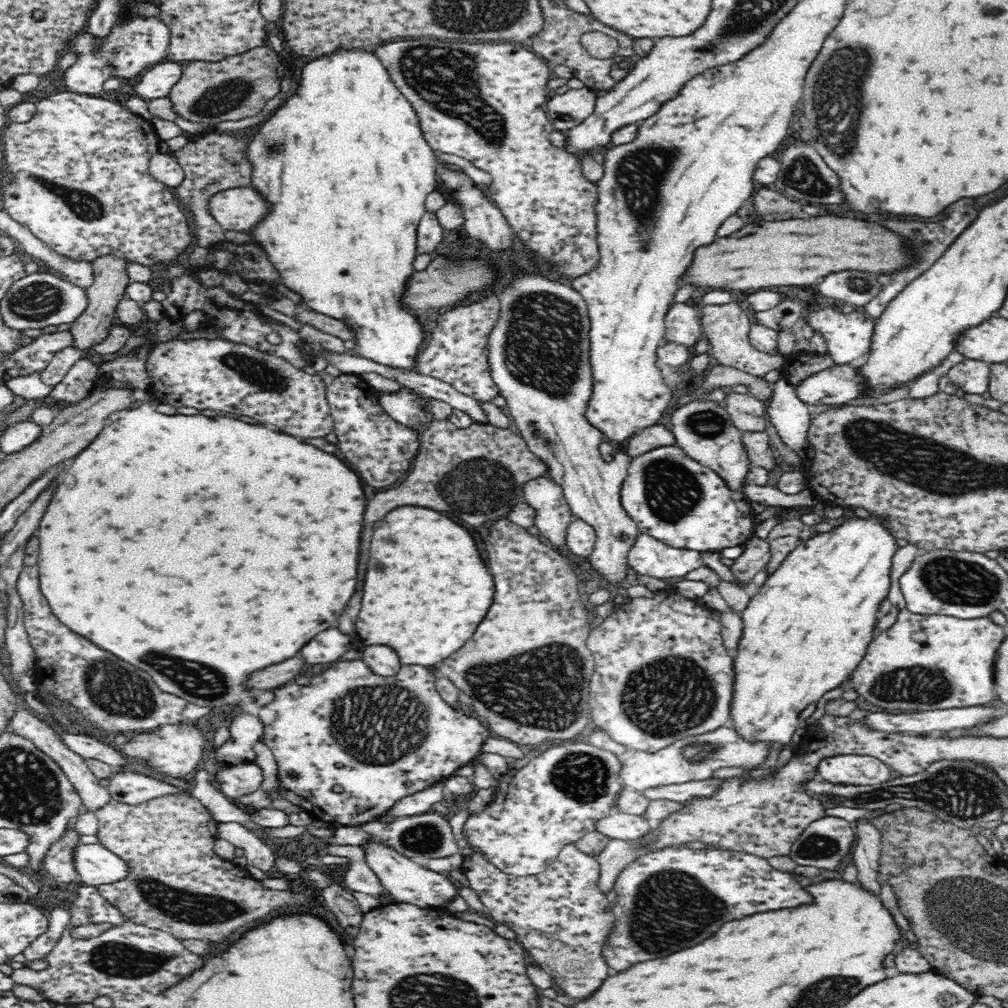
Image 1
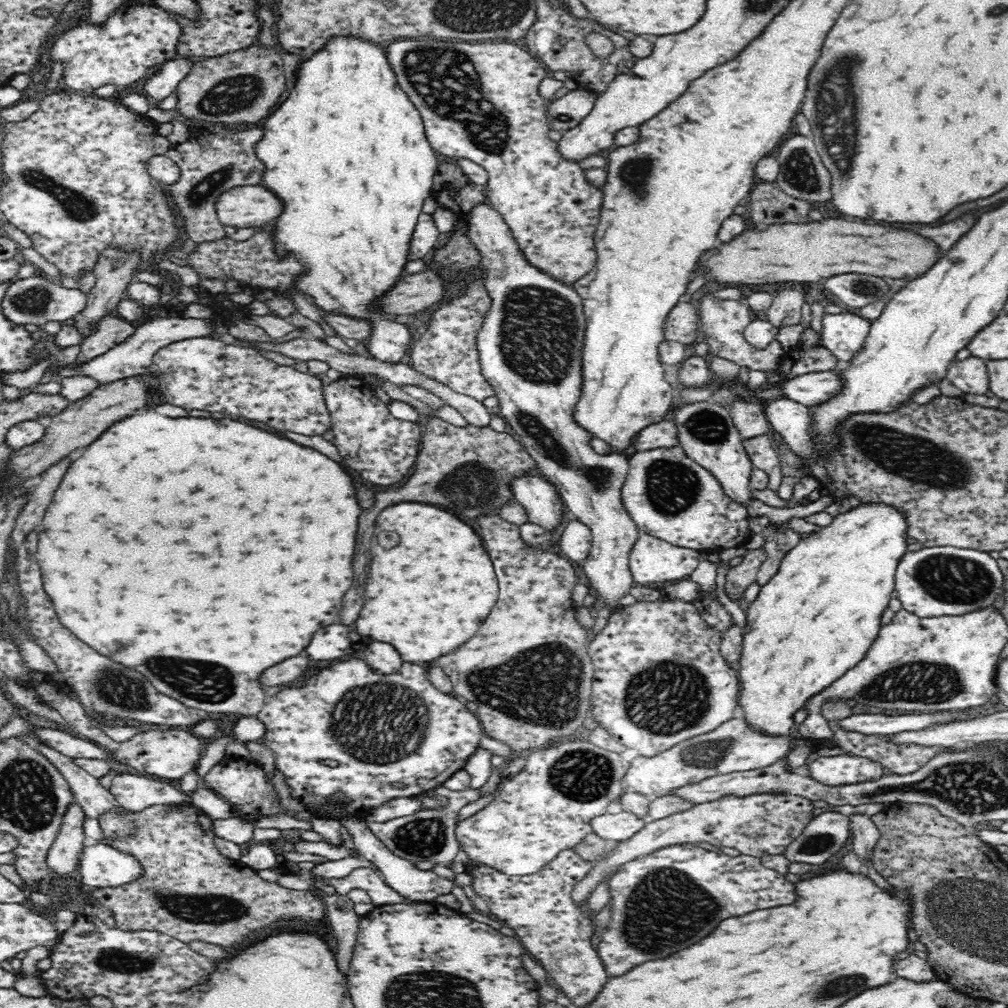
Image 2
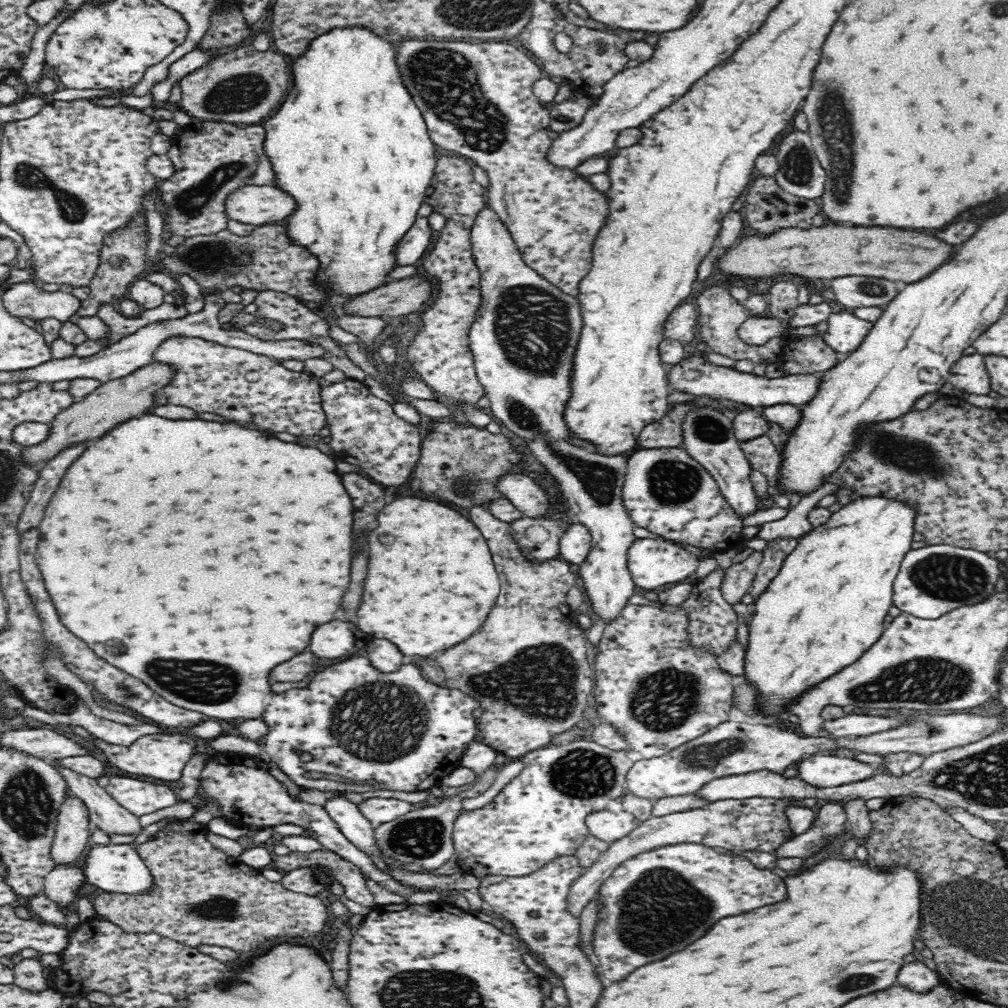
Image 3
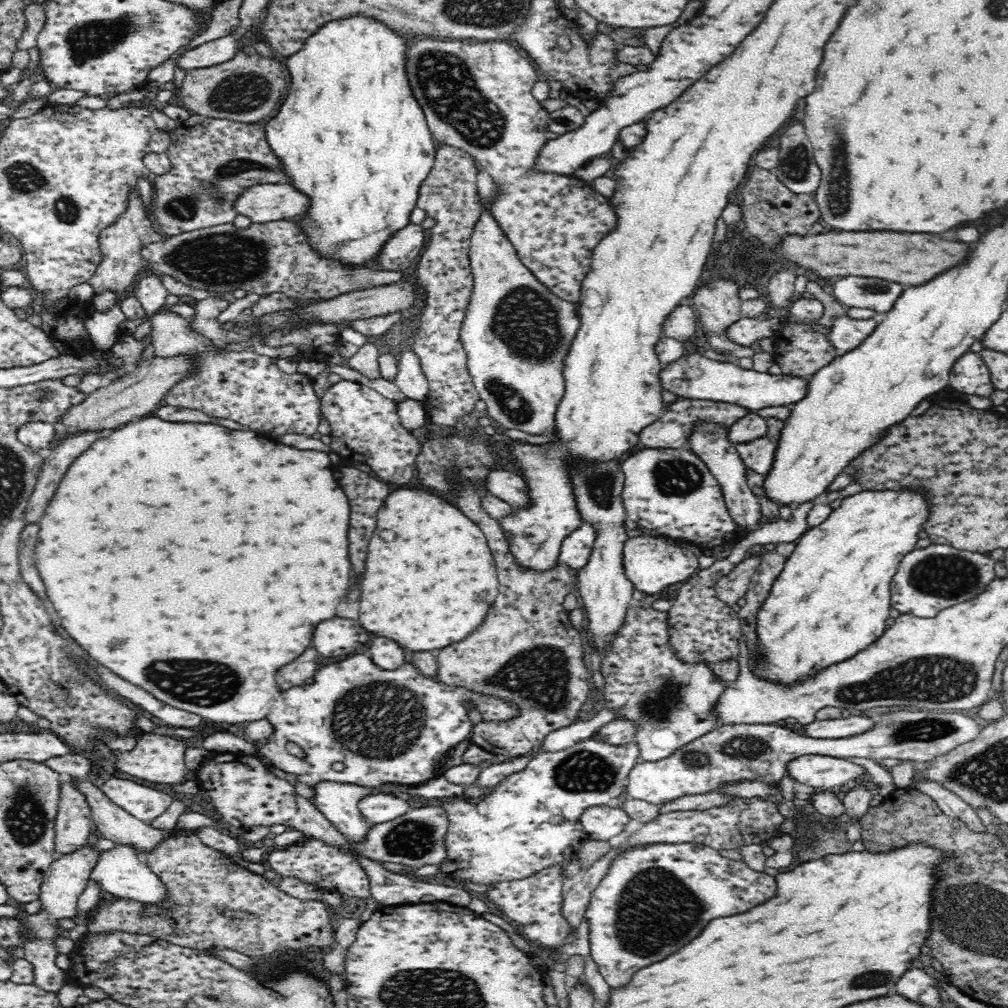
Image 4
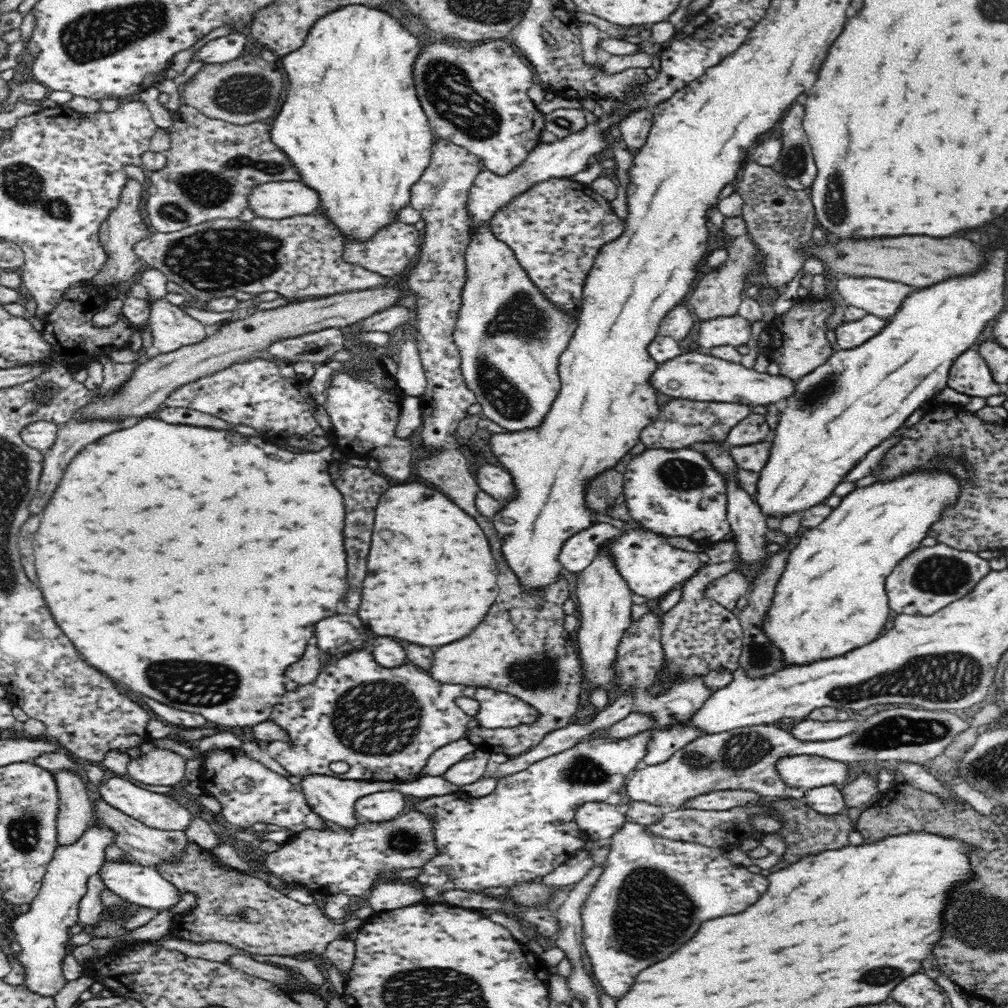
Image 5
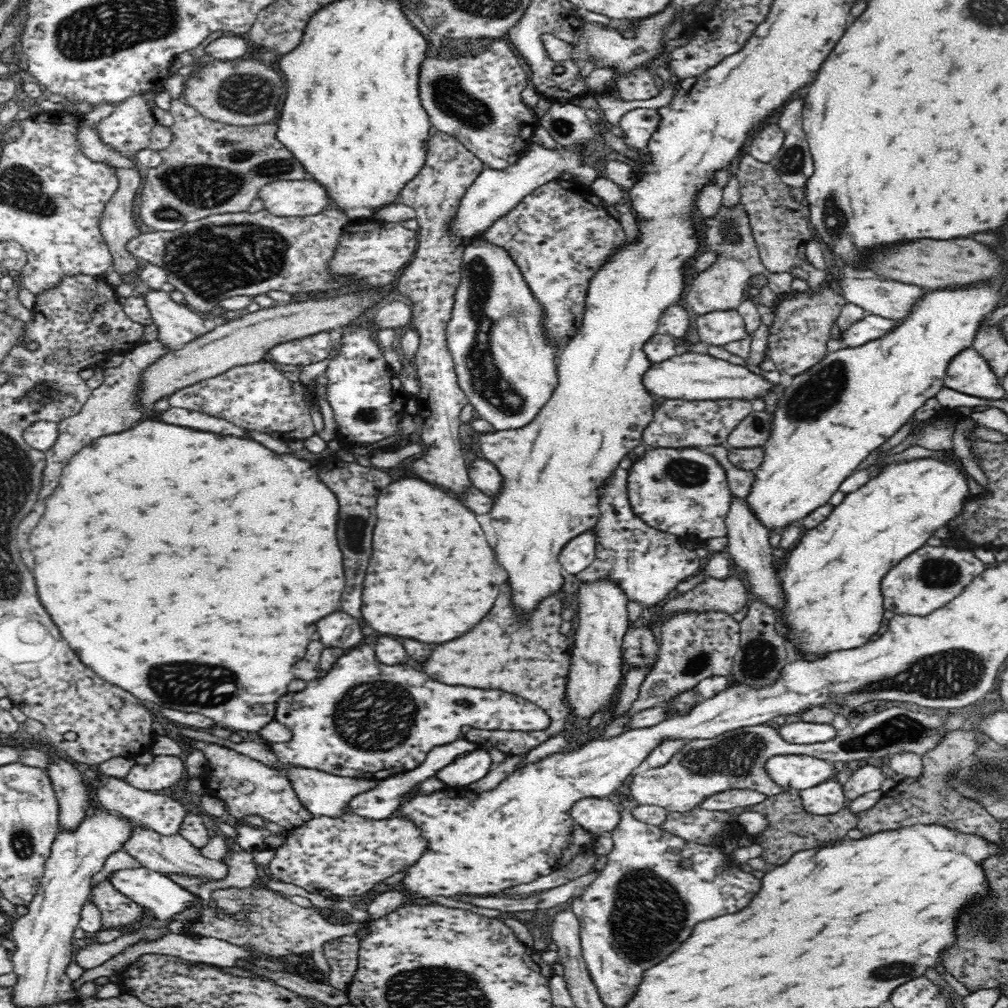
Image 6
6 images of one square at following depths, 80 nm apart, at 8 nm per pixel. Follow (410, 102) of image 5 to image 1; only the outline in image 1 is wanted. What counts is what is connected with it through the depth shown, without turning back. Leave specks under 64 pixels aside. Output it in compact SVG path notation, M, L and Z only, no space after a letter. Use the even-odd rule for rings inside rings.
M367 48L364 50L339 51L331 56L313 60L305 65L302 70L302 80L300 80L298 88L292 96L288 98L287 102L276 110L275 114L269 117L268 120L258 128L258 131L253 134L253 137L249 138L249 141L245 144L245 154L243 155L251 168L250 187L263 198L263 201L267 205L263 217L249 230L251 236L250 240L252 243L258 244L264 251L268 262L274 267L275 272L278 273L278 283L282 284L282 286L286 286L288 290L292 290L294 294L298 294L298 296L302 298L302 303L308 309L313 310L323 317L329 317L330 319L334 319L334 321L340 321L343 325L346 325L346 328L351 330L352 344L356 344L356 352L358 352L362 358L365 358L367 361L375 362L376 365L387 366L388 369L408 373L420 373L418 372L418 358L421 356L422 350L425 349L426 328L424 328L424 324L420 322L420 318L416 316L416 312L406 306L405 294L406 290L409 289L409 282L416 271L414 268L414 260L417 257L418 225L424 213L427 212L425 205L426 198L434 189L438 188L436 183L436 167L439 164L433 153L433 148L423 137L417 116L412 106L406 101L406 98L403 98L402 93L392 84L390 77L388 77L386 73L386 68L380 65L378 59L374 57L373 52L367 51Z

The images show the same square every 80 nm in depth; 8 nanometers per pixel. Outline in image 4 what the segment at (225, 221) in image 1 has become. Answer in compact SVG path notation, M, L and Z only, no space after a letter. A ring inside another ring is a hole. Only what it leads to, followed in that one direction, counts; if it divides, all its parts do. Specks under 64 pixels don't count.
M262 184L246 187L233 200L231 206L238 216L246 216L252 223L296 219L307 209L306 196L299 194L290 184Z

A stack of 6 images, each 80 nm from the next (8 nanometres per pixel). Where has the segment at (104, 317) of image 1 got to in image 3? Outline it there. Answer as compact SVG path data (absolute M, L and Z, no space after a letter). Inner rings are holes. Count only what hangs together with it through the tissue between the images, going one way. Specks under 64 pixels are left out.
M138 216L134 218L134 223L131 226L126 226L125 230L118 230L105 238L98 268L88 286L91 290L90 294L87 299L83 300L82 308L78 310L76 316L80 318L96 317L100 306L118 304L118 300L124 298L129 286L146 268L146 260L148 259L146 234L148 234L146 217Z

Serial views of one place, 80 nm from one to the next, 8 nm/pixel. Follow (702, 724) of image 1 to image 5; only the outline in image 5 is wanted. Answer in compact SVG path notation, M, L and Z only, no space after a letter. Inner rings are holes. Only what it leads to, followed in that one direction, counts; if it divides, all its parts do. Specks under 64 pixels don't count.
M644 609L634 610L611 662L609 695L611 699L618 699L629 693L633 712L651 720L642 758L647 765L666 762L676 751L704 734L701 726L694 725L693 718L716 691L706 682L704 675L676 674L673 670L666 670L669 666L666 660L660 616Z

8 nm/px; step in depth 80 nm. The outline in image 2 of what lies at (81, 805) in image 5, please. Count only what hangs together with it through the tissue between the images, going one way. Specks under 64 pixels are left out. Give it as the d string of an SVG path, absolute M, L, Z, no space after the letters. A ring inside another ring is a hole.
M72 804L64 814L62 828L47 852L47 868L55 872L58 878L65 879L77 874L81 848L88 842L82 826L85 816L79 804Z

